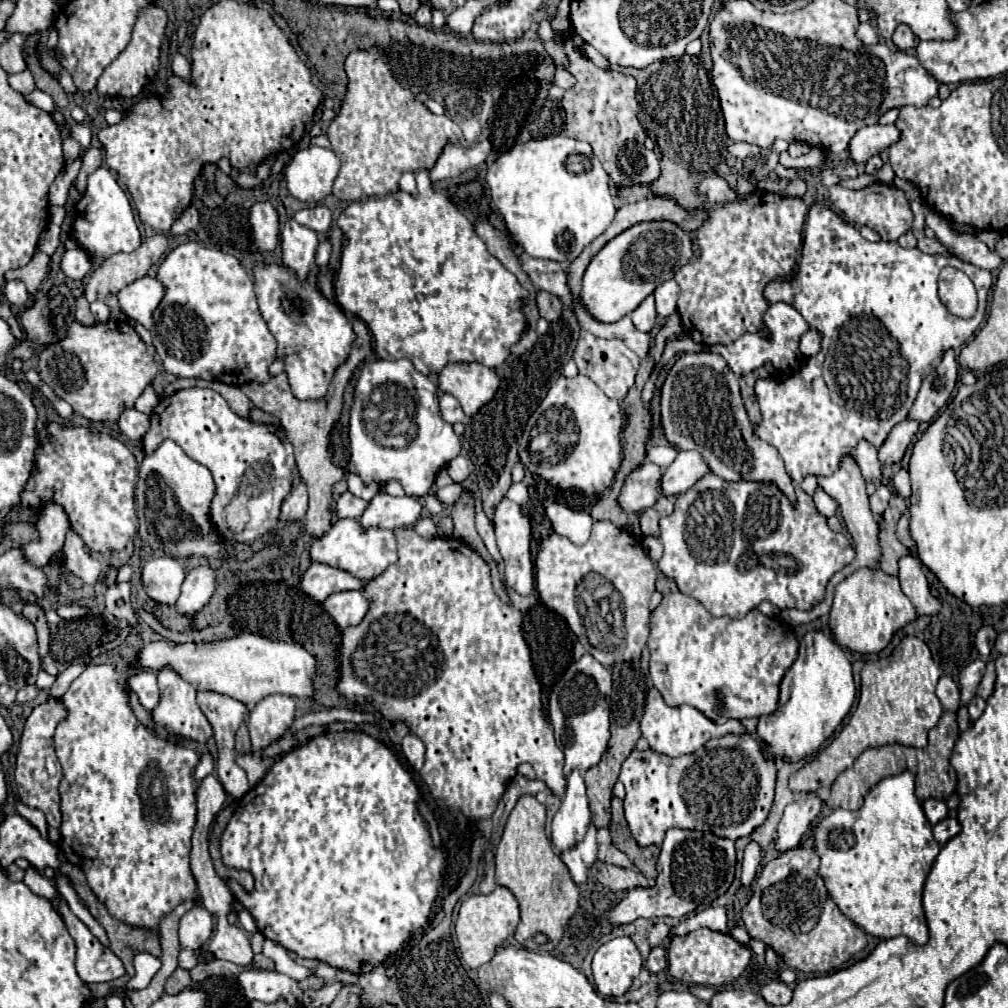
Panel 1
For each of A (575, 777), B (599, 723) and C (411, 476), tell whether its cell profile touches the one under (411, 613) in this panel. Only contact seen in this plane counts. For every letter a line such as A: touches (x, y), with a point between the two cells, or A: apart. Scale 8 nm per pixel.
A: touches (565, 787)
B: touches (555, 740)
C: apart

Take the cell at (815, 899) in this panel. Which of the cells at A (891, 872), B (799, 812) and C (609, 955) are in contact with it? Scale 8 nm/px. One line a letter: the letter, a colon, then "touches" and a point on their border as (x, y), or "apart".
A: touches (832, 897)
B: touches (788, 849)
C: apart

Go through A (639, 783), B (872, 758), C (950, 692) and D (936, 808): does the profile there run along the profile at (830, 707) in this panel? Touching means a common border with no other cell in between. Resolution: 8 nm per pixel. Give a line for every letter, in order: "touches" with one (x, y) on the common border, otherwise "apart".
A: touches (764, 748)
B: apart
C: apart
D: apart

